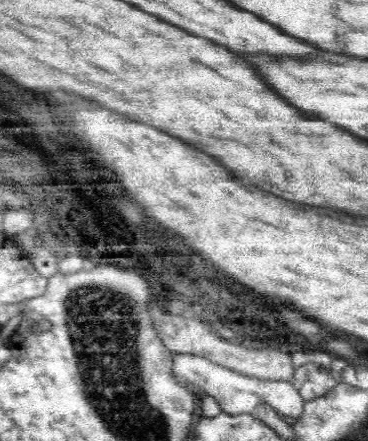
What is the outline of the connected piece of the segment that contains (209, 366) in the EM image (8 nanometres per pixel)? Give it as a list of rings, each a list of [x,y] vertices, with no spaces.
[[[174,354],[174,365],[176,376],[180,378],[181,383],[203,387],[207,394],[212,395],[222,405],[222,411],[231,415],[251,414],[251,411],[259,407],[267,407],[278,415],[297,419],[303,413],[307,402],[291,382],[263,380],[241,375],[191,355]]]

